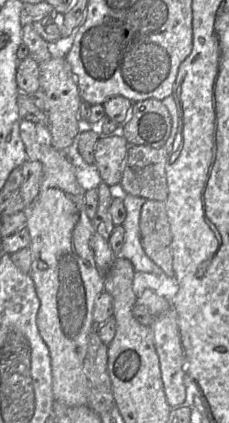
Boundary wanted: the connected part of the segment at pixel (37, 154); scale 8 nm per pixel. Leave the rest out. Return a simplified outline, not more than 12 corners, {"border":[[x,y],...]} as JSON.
{"border":[[21,119],[43,169],[23,211],[53,396],[86,406],[105,278],[68,154]]}

